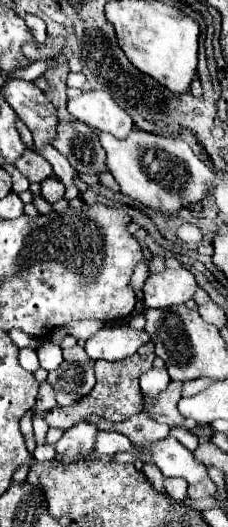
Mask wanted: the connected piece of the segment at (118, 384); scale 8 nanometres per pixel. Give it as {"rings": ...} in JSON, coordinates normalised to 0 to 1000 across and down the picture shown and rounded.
{"rings":[[[645,649],[636,657],[618,657],[618,664],[601,664],[592,676],[548,679],[531,687],[461,687],[461,683],[425,683],[417,687],[417,710],[425,710],[425,729],[417,736],[355,755],[346,763],[329,763],[320,770],[250,770],[232,778],[215,778],[189,793],[206,805],[224,808],[320,808],[355,797],[373,797],[390,786],[434,786],[469,797],[557,797],[566,789],[618,782],[618,736],[610,736],[610,713],[627,706],[645,706],[654,698],[671,698],[671,683],[680,683],[680,660],[671,649]]]}

